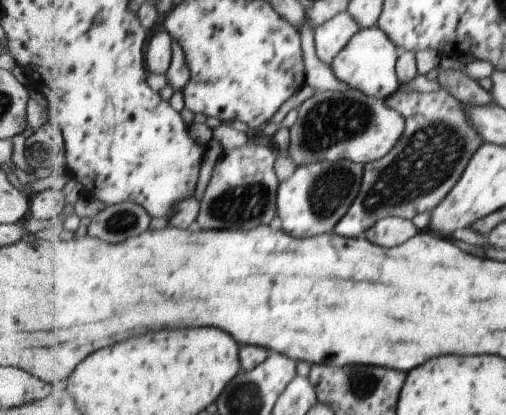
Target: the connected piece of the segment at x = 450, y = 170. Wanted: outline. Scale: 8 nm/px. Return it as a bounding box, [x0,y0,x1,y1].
[334,87,485,238]

